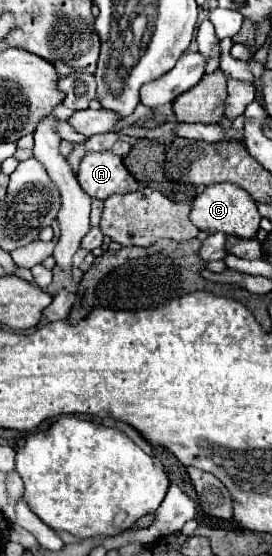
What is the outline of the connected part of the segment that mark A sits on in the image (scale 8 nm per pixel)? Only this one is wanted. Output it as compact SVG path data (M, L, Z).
M88 152L78 170L78 182L90 198L106 200L114 194L138 190L138 182L114 152Z

